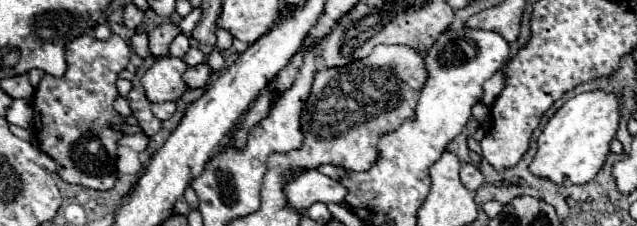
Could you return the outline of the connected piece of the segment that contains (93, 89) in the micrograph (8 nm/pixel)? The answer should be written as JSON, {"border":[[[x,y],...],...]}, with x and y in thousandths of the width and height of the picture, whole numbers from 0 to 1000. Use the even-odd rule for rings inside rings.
{"border":[[[129,150],[104,204],[107,310],[100,336],[69,336],[53,407],[50,469],[63,504],[60,628],[85,699],[100,805],[126,814],[144,841],[173,841],[182,805],[182,619],[192,593],[173,575],[173,549],[192,540],[179,496],[182,345],[204,265],[204,204],[182,150],[173,177],[154,177]]]}

